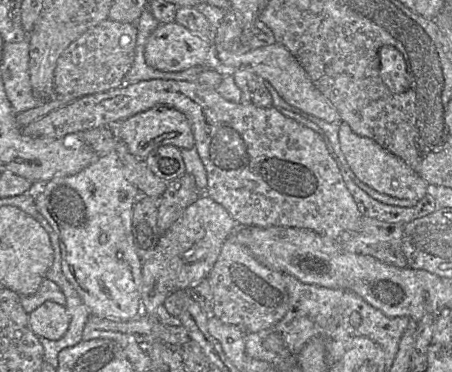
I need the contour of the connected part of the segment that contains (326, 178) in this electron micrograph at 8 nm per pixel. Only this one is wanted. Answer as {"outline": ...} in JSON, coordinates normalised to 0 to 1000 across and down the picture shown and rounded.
{"outline":[[[336,212],[272,226],[257,239],[192,255],[135,285],[49,341],[49,355],[71,368],[139,374],[223,339],[259,339],[354,280],[378,285],[414,315],[431,376],[429,395],[458,465],[456,522],[491,551],[529,608],[673,613],[730,642],[750,642],[761,621],[794,621],[803,578],[770,513],[706,349],[659,331],[606,285],[577,290],[555,277],[515,277],[493,263],[478,239],[434,218]]]}

